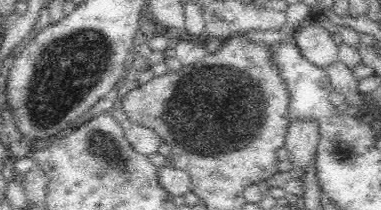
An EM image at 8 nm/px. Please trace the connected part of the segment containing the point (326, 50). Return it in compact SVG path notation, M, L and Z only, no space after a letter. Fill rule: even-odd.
M314 22L295 35L294 43L306 62L318 68L326 68L339 60L339 49L328 31Z

